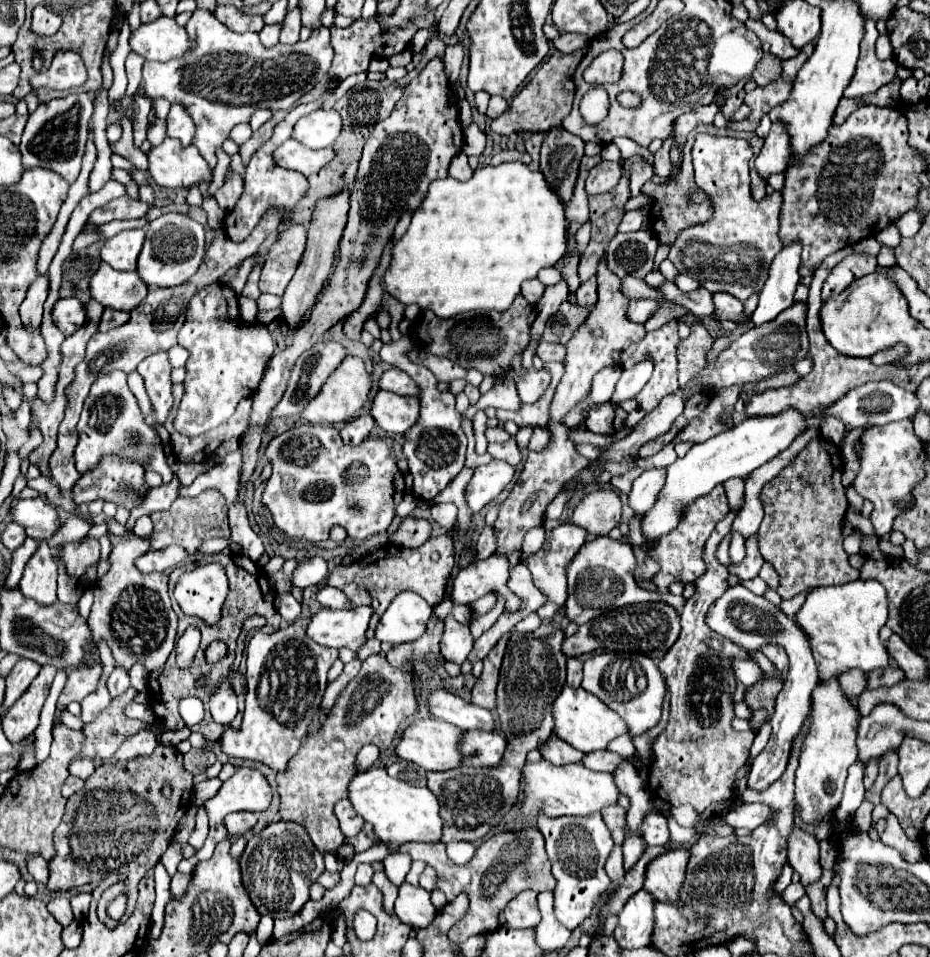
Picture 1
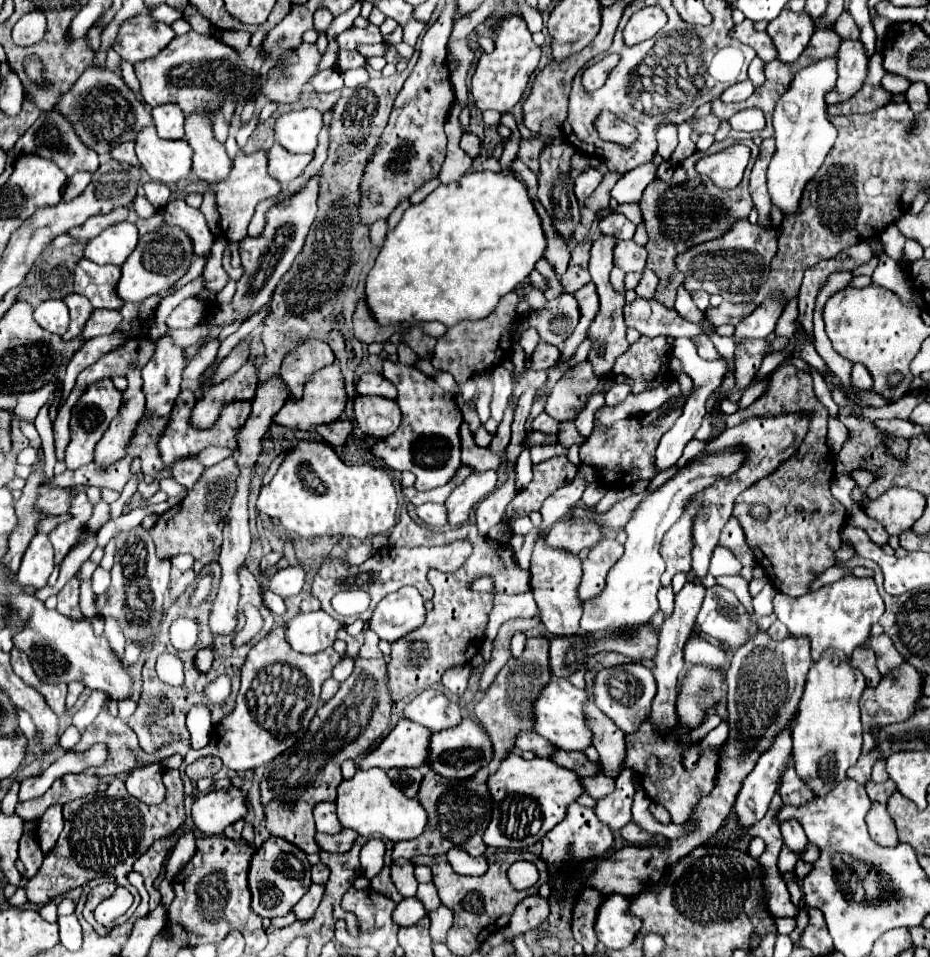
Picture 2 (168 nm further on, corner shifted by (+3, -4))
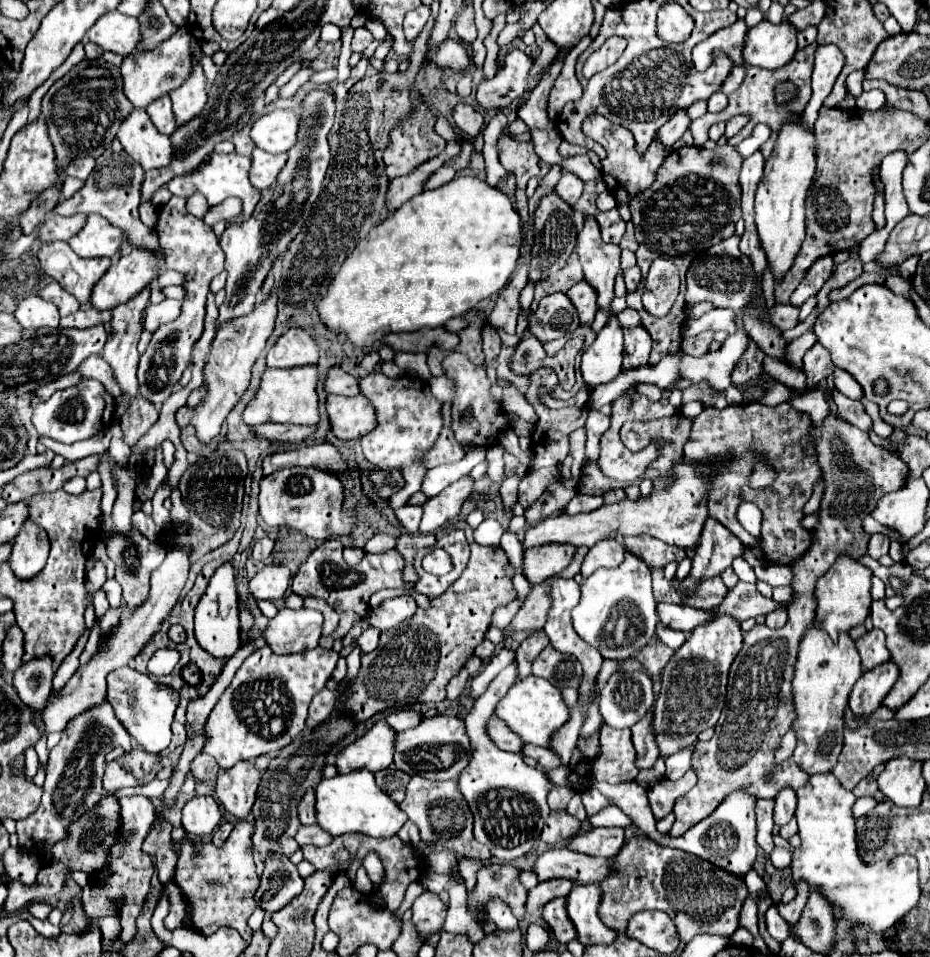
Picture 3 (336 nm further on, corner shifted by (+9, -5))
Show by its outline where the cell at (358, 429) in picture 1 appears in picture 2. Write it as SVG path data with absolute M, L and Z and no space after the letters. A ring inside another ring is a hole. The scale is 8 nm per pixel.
M337 419L337 421L331 421L327 425L315 425L307 433L313 433L315 437L321 437L323 441L337 447L337 445L347 443L347 437L351 433L351 423L345 421L345 419Z

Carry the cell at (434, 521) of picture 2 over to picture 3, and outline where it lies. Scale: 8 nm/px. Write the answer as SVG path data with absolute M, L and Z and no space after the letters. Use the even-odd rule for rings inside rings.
M403 506L399 510L395 510L399 522L403 524L403 528L409 532L409 534L417 534L419 532L419 524L421 524L421 518L423 518L423 508L421 506Z

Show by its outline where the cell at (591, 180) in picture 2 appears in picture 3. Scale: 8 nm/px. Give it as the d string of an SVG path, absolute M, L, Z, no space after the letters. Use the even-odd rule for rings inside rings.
M565 172L563 176L561 176L561 180L557 182L557 186L555 186L555 192L567 202L567 204L575 204L577 200L579 200L579 196L583 194L583 180L579 180L579 178L575 178L575 174L571 174L571 172Z

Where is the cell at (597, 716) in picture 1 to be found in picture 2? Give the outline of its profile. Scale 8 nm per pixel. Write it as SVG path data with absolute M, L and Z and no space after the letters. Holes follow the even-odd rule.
M551 679L539 699L535 701L535 731L551 741L555 747L565 751L583 751L591 745L591 731L585 725L583 703L587 693L583 689L573 687L567 679Z

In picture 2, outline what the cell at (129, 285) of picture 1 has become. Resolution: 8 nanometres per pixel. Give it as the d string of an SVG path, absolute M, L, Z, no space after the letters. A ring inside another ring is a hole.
M83 257L73 271L73 289L75 293L85 295L93 307L121 309L123 301L115 293L119 273L119 265L97 265Z

